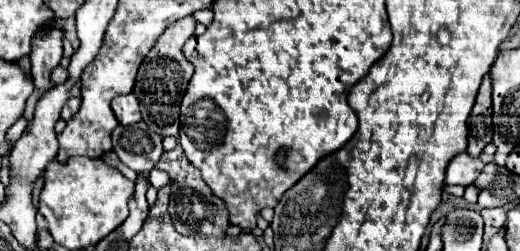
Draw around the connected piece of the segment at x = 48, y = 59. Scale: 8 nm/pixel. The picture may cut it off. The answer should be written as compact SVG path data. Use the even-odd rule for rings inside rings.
M53 25L49 33L35 37L29 57L33 83L39 89L39 97L43 97L45 91L53 87L51 71L61 63L63 57L63 31L57 25Z

